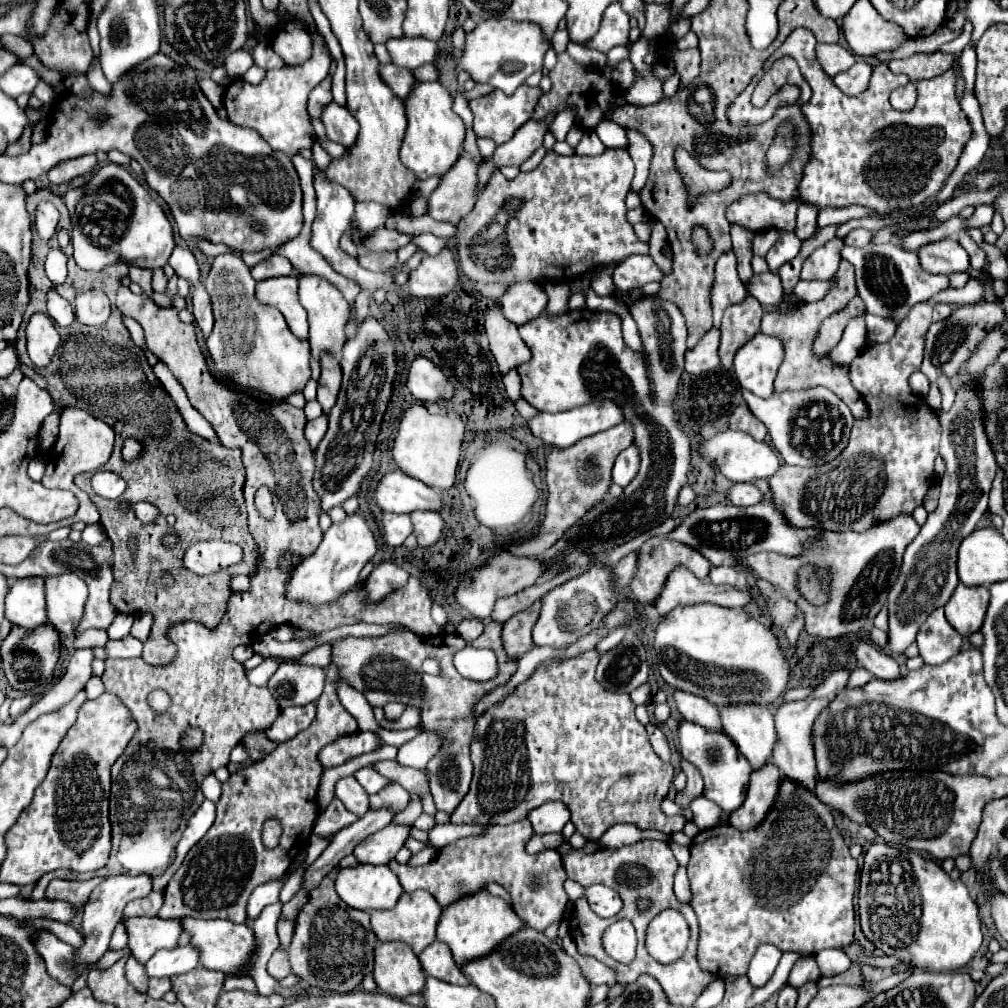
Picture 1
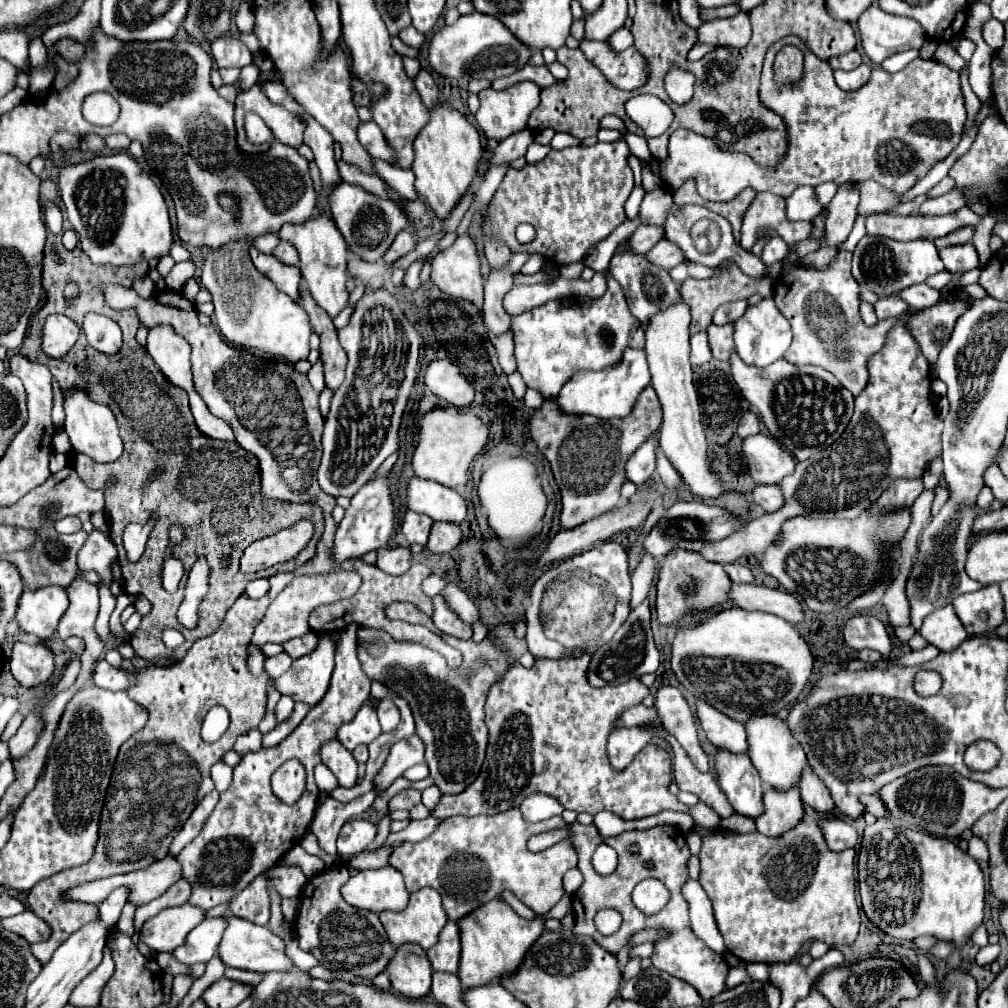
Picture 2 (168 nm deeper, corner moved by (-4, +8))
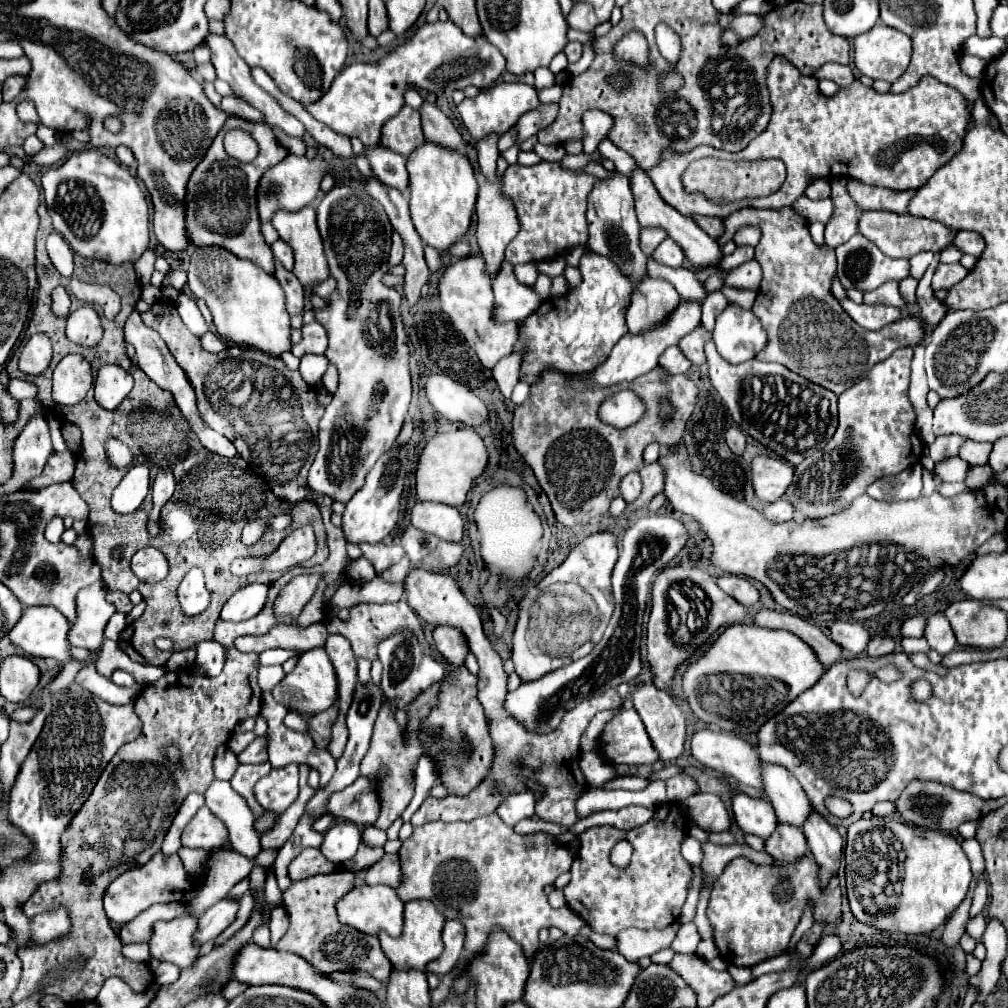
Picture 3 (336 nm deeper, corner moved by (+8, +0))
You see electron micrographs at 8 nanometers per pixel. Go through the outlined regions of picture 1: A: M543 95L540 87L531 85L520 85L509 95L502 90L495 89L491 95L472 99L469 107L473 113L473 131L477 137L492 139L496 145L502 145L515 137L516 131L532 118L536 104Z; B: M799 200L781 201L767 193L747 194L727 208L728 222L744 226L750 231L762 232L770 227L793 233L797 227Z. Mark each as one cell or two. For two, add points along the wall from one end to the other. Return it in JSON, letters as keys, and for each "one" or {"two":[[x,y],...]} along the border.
{"A":"one","B":"one"}

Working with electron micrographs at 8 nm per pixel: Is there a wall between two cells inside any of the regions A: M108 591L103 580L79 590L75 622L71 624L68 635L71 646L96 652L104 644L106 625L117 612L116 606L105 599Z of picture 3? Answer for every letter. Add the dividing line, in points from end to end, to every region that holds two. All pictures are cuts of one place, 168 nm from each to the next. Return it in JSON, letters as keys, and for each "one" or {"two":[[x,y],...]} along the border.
{"A":"one"}

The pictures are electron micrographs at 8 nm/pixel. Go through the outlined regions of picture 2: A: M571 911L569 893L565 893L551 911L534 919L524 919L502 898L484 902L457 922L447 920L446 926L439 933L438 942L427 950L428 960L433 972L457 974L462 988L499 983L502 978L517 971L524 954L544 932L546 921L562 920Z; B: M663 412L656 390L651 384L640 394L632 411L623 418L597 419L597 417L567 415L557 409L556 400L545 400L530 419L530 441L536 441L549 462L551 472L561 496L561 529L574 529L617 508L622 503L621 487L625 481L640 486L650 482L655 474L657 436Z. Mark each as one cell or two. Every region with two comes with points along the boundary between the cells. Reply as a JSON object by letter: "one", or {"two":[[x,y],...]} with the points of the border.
{"A":{"two":[[456,922],[460,945],[457,973]]},"B":{"two":[[658,430],[653,432],[625,461],[624,474],[627,479]]}}

